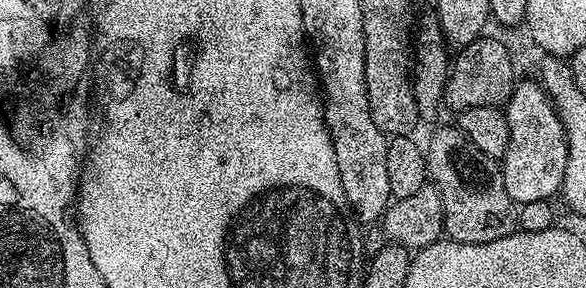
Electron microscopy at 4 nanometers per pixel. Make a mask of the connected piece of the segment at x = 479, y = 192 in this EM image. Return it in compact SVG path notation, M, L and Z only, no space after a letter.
M457 126L442 127L430 139L430 144L425 144L424 154L426 157L426 174L429 182L440 193L440 201L442 202L442 225L445 234L449 238L455 239L457 243L487 243L488 241L496 241L500 237L510 235L516 229L516 205L512 201L512 197L508 197L508 189L504 189L504 177L502 176L502 168L499 160L488 157L484 153L480 153L480 149L476 149L476 145L472 145L472 141L468 141L462 136Z

